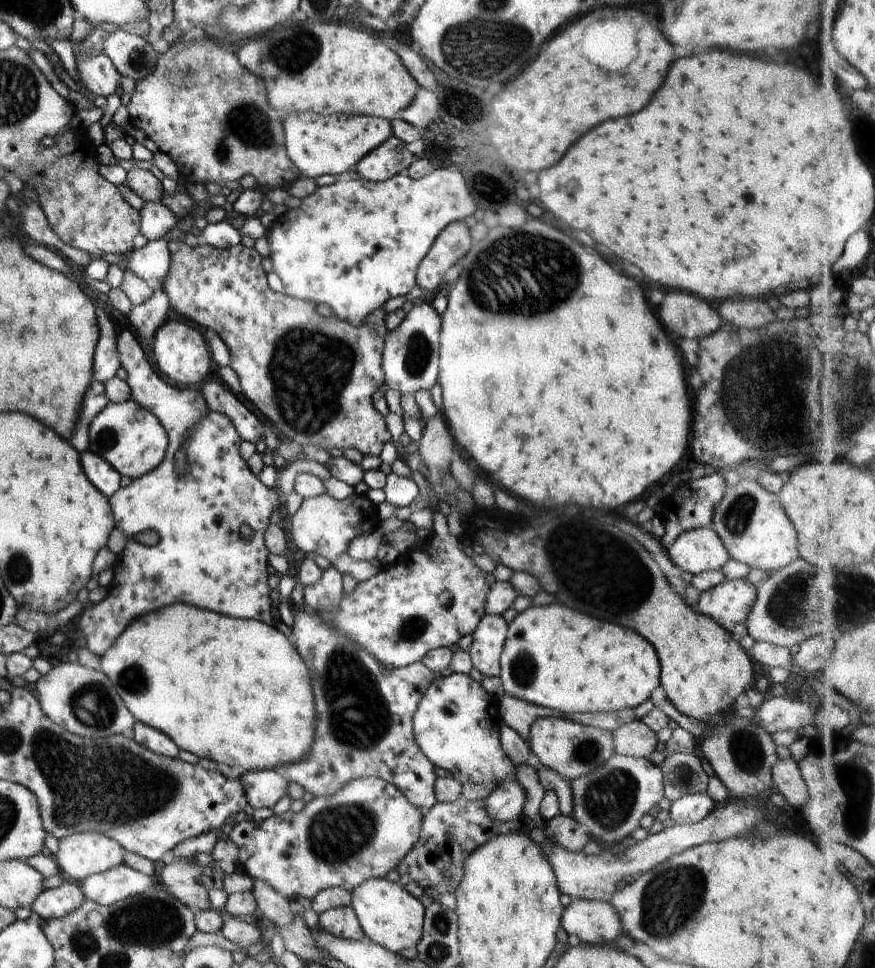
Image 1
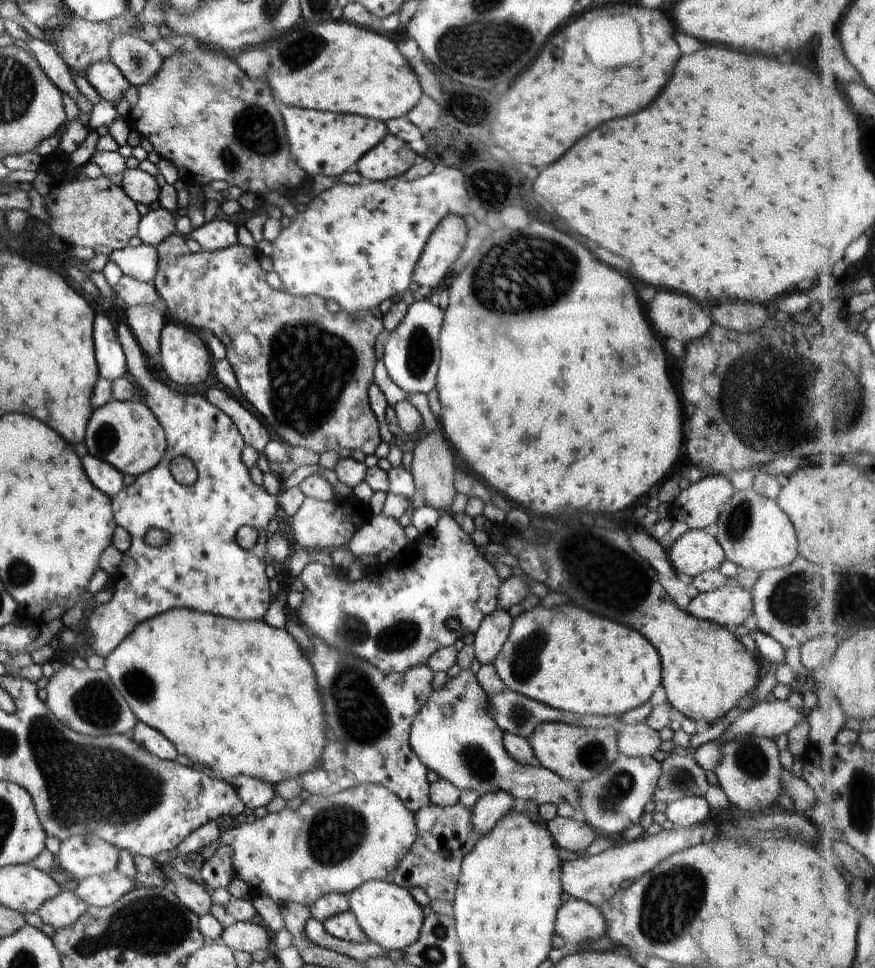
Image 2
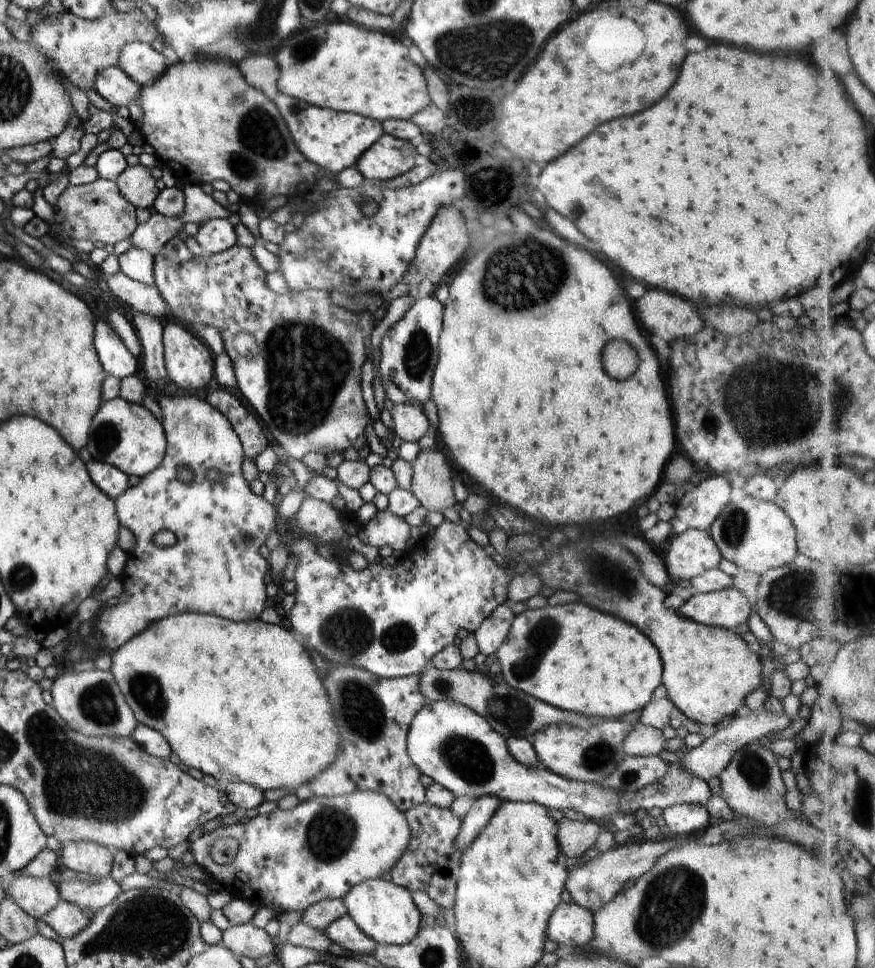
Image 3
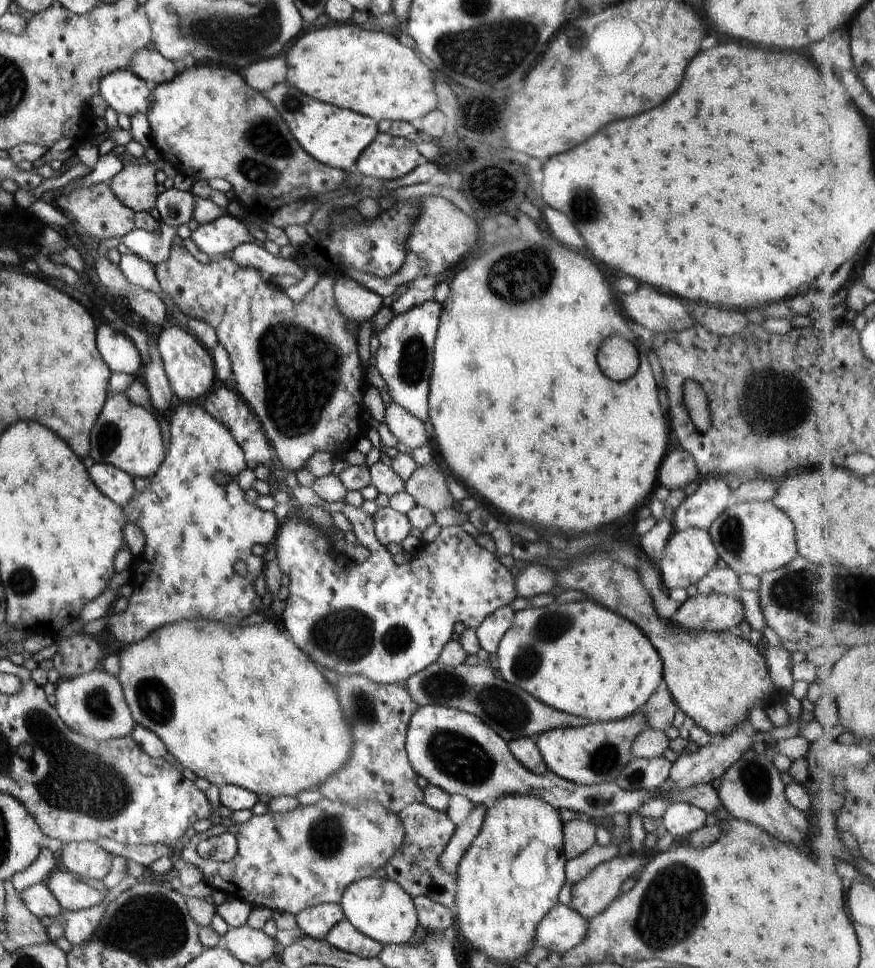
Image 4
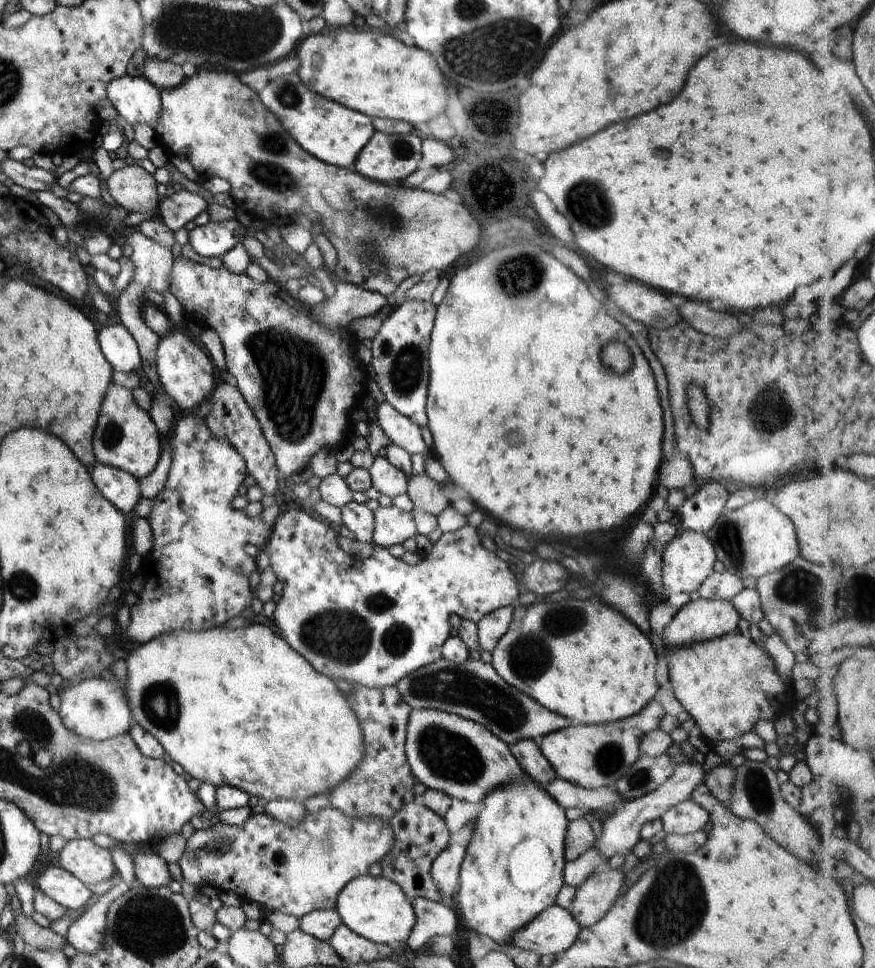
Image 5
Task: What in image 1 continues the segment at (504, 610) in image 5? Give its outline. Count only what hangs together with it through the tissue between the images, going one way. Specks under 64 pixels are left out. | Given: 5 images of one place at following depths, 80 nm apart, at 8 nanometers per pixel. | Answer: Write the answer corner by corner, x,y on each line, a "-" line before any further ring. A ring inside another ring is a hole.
486,613
471,634
473,642
469,649
473,667
483,675
499,676
499,660
504,650
509,624
502,615

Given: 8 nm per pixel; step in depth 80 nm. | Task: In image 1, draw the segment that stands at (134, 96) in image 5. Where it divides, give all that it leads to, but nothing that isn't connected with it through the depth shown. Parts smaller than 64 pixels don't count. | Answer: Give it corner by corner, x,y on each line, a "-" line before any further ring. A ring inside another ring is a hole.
103,52
77,60
77,71
82,84
97,96
108,98
120,92
122,76

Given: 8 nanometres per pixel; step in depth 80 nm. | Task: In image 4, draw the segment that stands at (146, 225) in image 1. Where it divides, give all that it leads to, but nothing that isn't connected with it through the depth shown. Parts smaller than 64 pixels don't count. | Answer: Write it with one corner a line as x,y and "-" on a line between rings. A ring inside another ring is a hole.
157,216
156,221
161,224
158,232
145,231
136,227
124,236
101,240
100,243
103,243
107,249
117,248
120,244
124,244
132,254
148,262
155,270
156,266
168,260
173,247
174,236
177,235
176,228
162,223

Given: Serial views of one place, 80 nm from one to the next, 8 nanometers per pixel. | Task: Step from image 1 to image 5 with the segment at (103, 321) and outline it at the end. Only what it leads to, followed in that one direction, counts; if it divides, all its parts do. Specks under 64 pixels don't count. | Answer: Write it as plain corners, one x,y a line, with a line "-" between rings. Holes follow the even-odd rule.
124,325
106,326
97,333
97,339
114,371
129,373
141,367
136,341

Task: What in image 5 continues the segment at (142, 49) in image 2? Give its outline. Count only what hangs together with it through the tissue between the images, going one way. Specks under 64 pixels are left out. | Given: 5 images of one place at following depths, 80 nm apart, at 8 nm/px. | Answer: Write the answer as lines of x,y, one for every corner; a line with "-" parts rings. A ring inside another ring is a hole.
146,58
142,76
160,90
176,88
188,78
180,65
154,58

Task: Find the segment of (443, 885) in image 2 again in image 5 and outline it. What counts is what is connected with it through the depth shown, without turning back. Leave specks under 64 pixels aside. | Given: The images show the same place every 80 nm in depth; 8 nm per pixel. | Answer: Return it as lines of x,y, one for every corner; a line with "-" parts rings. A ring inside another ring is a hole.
419,801
405,804
393,814
387,823
393,830
392,848
379,862
382,877
395,882
411,900
422,897
437,903
441,896
431,877
431,866
435,858
449,845
449,831
444,819

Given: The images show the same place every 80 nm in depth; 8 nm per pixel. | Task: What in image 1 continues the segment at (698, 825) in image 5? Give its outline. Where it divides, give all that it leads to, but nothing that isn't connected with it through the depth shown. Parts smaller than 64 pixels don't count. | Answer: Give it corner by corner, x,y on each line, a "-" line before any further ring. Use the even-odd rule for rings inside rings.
694,793
683,796
671,802
669,823
689,825
700,822
717,805
707,793

